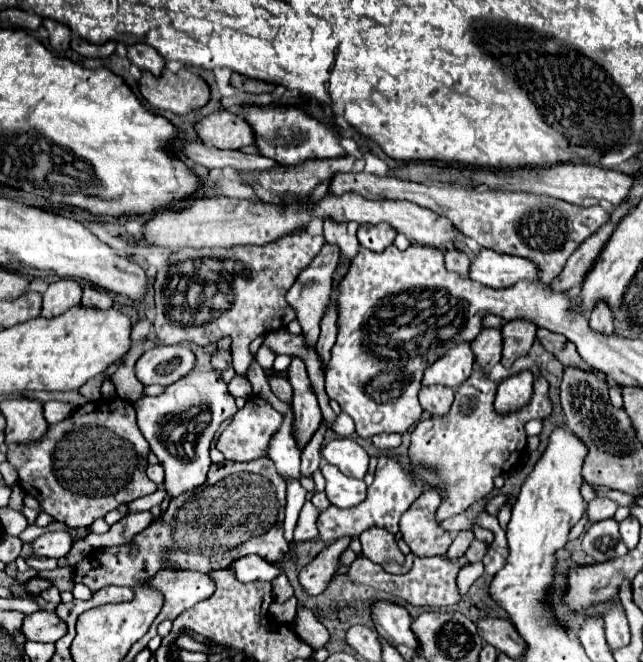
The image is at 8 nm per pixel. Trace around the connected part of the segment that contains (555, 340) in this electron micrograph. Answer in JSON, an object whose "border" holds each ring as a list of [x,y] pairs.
{"border":[[[543,328],[537,330],[537,338],[541,340],[541,344],[545,346],[547,352],[551,352],[553,356],[557,356],[557,360],[563,364],[563,366],[579,366],[579,368],[587,368],[591,370],[589,366],[585,366],[581,362],[581,356],[577,354],[575,346],[565,338],[565,336],[559,336],[559,334],[553,334],[553,332],[547,332]]]}

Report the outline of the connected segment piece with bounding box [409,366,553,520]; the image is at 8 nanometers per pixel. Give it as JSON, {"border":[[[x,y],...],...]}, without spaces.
{"border":[[[475,366],[467,382],[455,390],[455,402],[445,416],[433,416],[421,420],[411,434],[409,456],[417,464],[417,474],[423,482],[437,482],[445,488],[445,498],[439,506],[439,520],[445,520],[453,514],[463,512],[475,500],[485,498],[493,490],[493,478],[505,472],[511,472],[527,446],[525,424],[531,418],[547,418],[553,410],[549,400],[549,384],[539,374],[537,366],[529,368],[535,374],[533,396],[531,400],[507,414],[499,414],[493,406],[497,394],[497,382]]]}

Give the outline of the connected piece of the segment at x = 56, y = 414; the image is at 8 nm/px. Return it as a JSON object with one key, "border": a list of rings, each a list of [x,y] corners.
{"border":[[[52,400],[43,404],[43,416],[47,424],[57,424],[59,420],[65,420],[74,410],[74,407],[67,402]]]}

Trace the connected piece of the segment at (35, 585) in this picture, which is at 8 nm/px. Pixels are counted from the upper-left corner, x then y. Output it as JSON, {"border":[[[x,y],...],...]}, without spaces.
{"border":[[[31,578],[31,580],[25,584],[25,590],[27,590],[29,594],[39,594],[39,592],[43,592],[43,590],[45,590],[45,588],[49,588],[49,586],[53,586],[53,584],[51,584],[51,580]]]}

